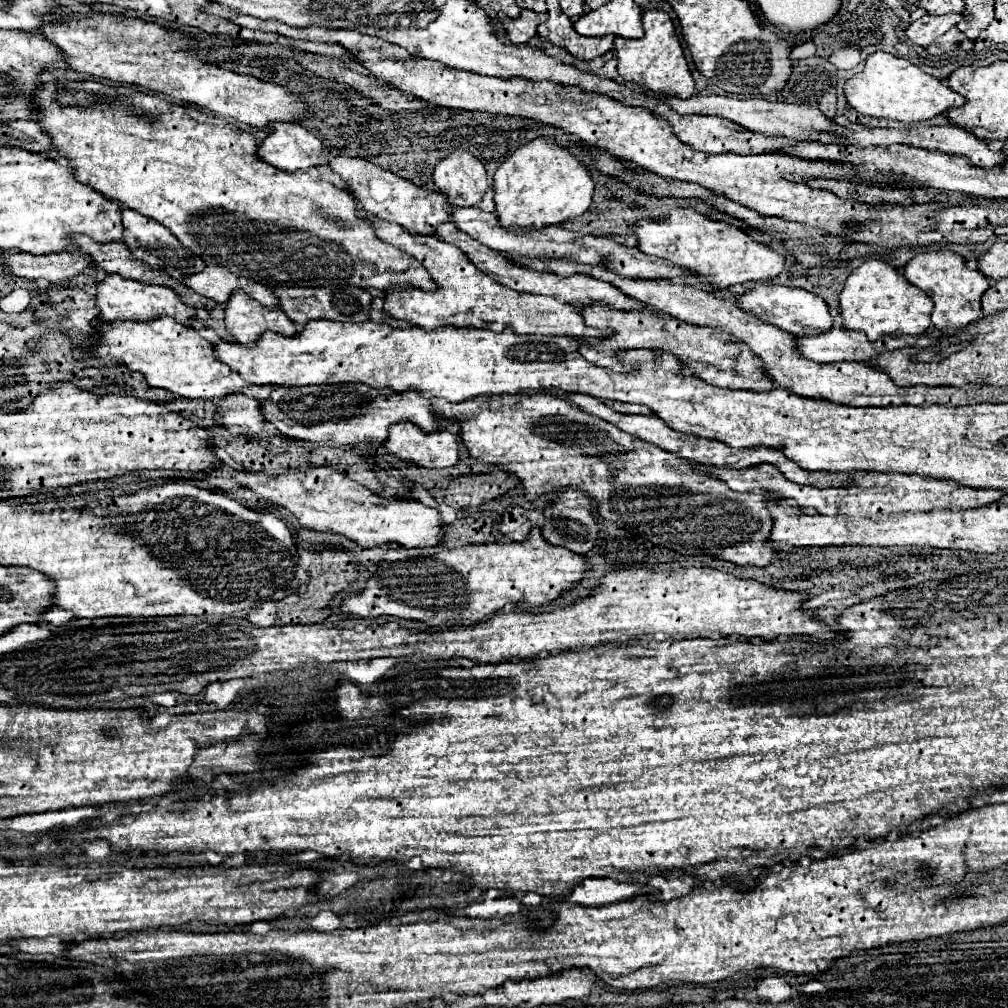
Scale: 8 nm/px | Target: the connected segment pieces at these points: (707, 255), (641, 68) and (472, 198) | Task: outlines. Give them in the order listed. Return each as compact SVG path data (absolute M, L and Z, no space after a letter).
M692 207L672 209L660 219L640 219L634 223L638 249L646 255L662 257L676 267L704 277L712 287L726 289L746 281L768 281L784 269L784 257L768 245L754 243L752 237L724 221L712 221Z
M646 11L642 15L644 37L642 39L624 39L616 37L614 51L618 59L618 73L626 83L640 85L640 89L650 89L666 95L676 95L680 99L688 99L694 93L694 79L690 75L688 63L684 59L684 51L680 39L676 35L672 19L664 11Z
M454 151L434 167L434 183L452 207L474 207L488 191L484 165L468 151Z

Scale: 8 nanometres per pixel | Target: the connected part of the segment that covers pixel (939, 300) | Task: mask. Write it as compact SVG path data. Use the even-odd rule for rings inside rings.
M936 251L936 253L920 253L910 259L904 267L906 279L916 285L918 289L926 291L928 297L934 301L932 311L932 325L938 331L946 329L962 329L968 323L974 323L982 317L980 297L990 287L988 277L976 269L968 269L964 259L952 251Z

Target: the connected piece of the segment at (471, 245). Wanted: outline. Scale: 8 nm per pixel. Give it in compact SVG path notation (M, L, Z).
M450 221L448 223L442 223L440 225L440 231L436 231L436 237L440 235L442 241L448 241L456 247L460 247L460 251L464 251L468 255L468 259L472 259L472 263L476 263L476 267L480 267L480 271L484 271L486 275L490 275L492 279L496 279L498 283L506 285L506 287L512 287L516 291L524 291L524 293L538 293L538 295L550 295L562 303L572 303L576 307L582 307L582 305L592 305L592 303L608 303L616 309L624 309L624 311L638 311L640 307L646 307L644 303L636 301L636 299L630 299L626 297L620 289L616 289L614 285L606 283L606 281L600 281L600 279L594 279L594 277L588 277L588 275L572 275L572 277L560 277L560 275L554 275L554 273L540 273L540 271L534 271L534 269L528 269L528 267L520 267L516 263L512 263L508 257L504 257L500 251L494 251L494 249L488 249L486 245L478 243L476 239L472 239L470 235L458 231Z

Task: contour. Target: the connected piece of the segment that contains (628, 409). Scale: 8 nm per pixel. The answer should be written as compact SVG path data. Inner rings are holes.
M602 399L602 403L606 403L608 407L612 407L618 413L628 413L628 415L650 415L650 409L644 405L630 405L630 403L616 403L616 401L606 401Z

